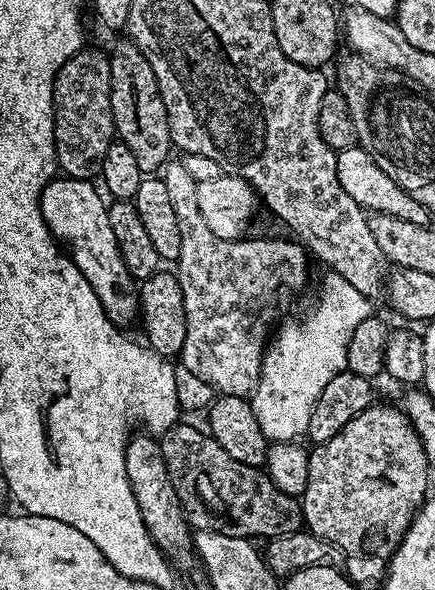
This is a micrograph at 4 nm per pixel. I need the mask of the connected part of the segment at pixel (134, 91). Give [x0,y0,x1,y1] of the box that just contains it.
[109,39,173,175]

